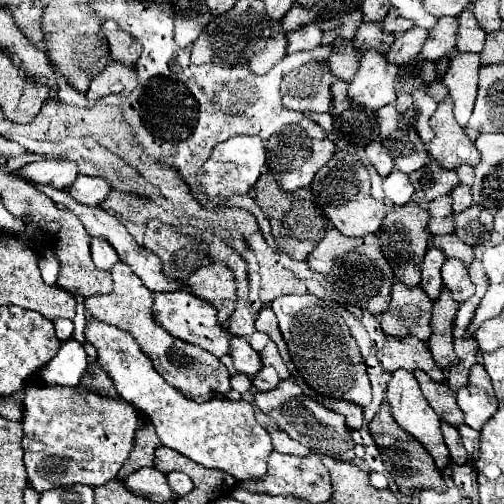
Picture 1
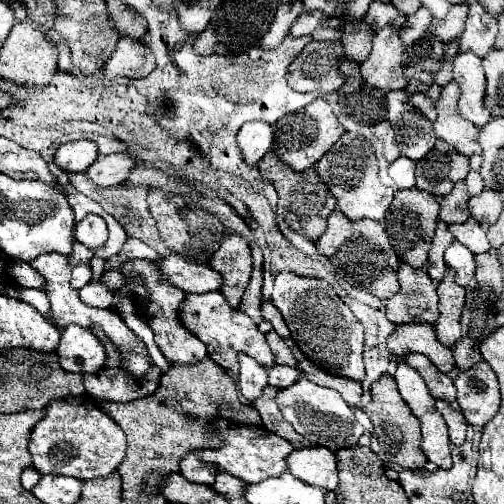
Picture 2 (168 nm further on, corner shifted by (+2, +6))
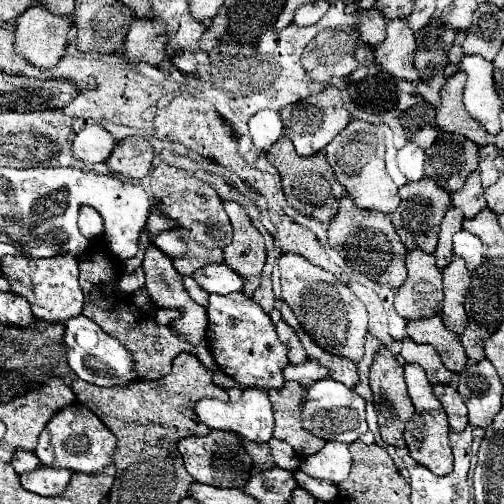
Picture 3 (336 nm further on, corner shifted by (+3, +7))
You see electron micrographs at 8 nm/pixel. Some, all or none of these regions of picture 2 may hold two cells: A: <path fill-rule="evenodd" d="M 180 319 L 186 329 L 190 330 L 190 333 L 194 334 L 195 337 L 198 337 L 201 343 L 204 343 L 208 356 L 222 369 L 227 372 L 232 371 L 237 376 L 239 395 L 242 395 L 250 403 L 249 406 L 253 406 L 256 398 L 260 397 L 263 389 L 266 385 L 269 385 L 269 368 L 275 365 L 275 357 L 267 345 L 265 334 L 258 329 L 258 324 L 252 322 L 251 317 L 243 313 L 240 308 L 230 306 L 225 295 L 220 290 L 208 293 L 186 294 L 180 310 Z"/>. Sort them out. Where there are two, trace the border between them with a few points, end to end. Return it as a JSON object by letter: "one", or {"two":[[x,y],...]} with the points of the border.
{"A":{"two":[[268,368],[247,354],[242,353],[237,358],[238,375]]}}

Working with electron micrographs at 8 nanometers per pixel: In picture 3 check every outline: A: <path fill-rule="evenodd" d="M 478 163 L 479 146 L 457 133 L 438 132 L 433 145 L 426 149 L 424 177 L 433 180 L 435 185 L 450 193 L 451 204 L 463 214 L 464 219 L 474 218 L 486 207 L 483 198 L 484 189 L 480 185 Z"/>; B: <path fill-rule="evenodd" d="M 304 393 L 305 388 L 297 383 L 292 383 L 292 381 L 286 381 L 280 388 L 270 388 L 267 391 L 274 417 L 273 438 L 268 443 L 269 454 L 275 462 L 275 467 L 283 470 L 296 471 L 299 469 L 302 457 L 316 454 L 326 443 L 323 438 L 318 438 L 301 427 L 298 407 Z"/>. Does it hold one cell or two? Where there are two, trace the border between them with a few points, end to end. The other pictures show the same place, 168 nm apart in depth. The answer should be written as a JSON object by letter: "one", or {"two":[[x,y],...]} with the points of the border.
{"A":{"two":[[477,171],[474,170],[458,189],[450,193]]},"B":{"two":[[273,438],[277,437],[286,441],[301,457]]}}

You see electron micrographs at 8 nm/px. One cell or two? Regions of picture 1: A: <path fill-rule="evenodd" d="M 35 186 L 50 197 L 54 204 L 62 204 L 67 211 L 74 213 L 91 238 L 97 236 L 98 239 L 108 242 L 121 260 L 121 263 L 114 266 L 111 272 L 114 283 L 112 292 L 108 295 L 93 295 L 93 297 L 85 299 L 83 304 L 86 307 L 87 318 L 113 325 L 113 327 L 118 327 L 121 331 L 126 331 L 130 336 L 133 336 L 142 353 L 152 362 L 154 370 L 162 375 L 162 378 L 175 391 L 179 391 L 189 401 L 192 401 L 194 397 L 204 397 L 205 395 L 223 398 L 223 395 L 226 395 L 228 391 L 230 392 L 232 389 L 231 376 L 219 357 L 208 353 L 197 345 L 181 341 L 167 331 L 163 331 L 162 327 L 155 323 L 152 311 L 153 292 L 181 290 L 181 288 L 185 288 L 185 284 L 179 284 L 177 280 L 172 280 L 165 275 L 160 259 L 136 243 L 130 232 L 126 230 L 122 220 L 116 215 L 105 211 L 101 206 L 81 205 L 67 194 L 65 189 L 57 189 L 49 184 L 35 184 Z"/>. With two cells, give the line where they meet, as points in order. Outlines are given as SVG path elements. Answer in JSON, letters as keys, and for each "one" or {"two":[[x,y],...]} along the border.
{"A":{"two":[[121,262],[123,261],[153,291]]}}

